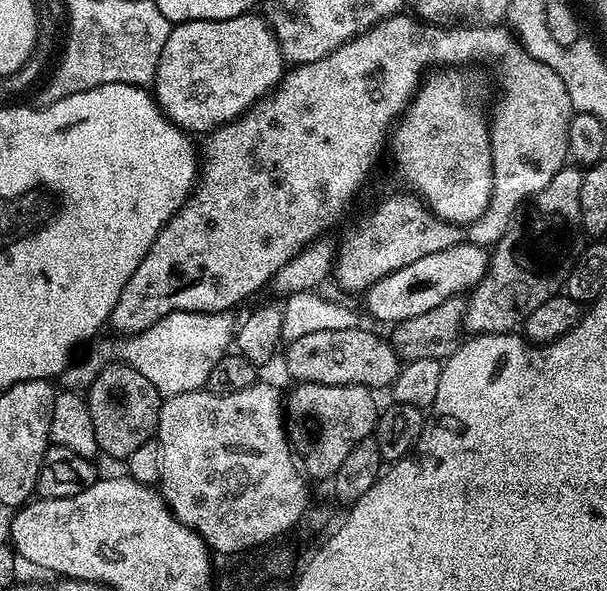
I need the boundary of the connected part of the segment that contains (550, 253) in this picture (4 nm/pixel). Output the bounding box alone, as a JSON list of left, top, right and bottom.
[465,167,583,334]

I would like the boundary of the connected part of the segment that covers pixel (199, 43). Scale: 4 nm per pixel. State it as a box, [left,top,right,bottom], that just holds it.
[154,14,286,134]

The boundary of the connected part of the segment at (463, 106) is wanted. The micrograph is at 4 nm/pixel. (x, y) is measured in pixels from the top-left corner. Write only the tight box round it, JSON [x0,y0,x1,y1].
[390,66,492,226]

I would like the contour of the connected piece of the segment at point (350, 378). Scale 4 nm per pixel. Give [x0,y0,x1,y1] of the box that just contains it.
[283,326,402,390]

